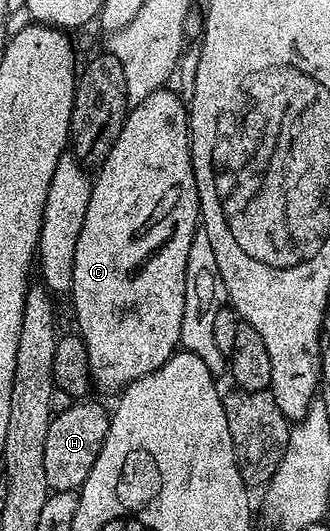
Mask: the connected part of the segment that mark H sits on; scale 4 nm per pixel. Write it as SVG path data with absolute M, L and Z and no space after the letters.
M76 401L67 411L54 415L48 426L43 466L52 491L76 491L79 487L82 489L92 477L90 474L96 462L98 465L100 461L111 414L103 405L91 401Z

